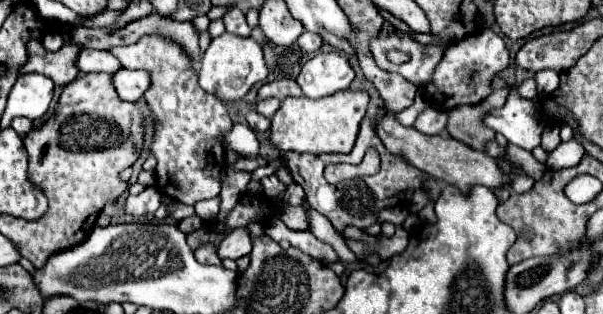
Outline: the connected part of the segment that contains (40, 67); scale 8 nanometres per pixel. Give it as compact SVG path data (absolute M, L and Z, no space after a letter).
M29 39L27 41L27 63L19 69L19 75L25 73L41 73L47 75L55 85L71 83L79 71L75 67L75 57L81 47L77 45L63 45L59 51L47 51L43 41Z

